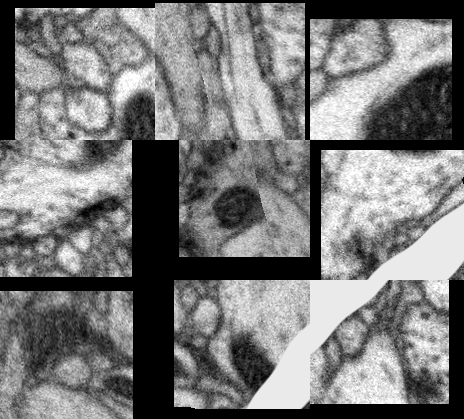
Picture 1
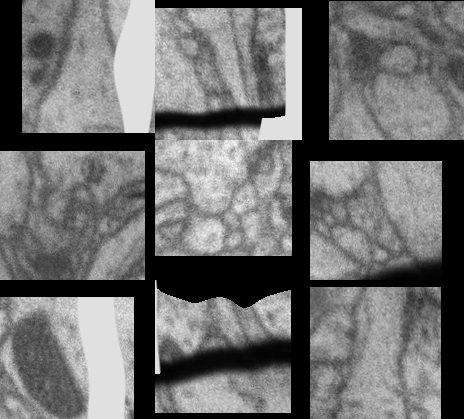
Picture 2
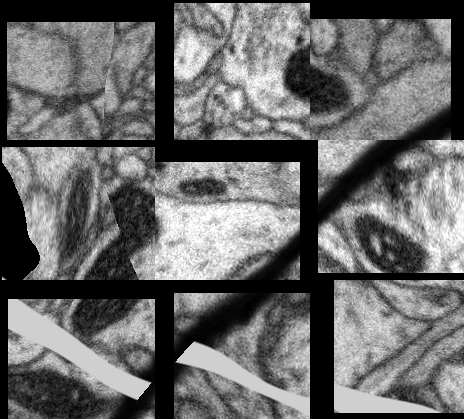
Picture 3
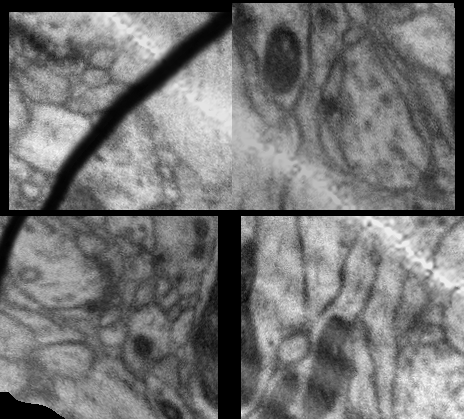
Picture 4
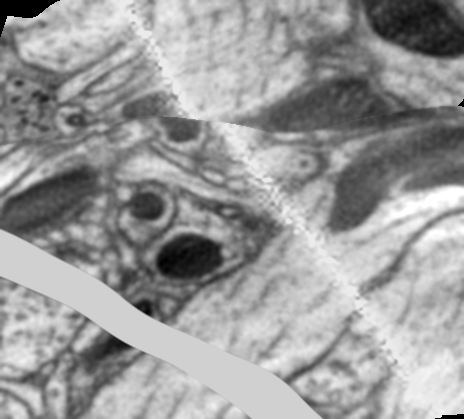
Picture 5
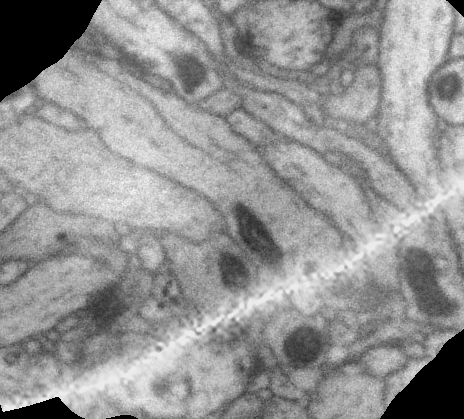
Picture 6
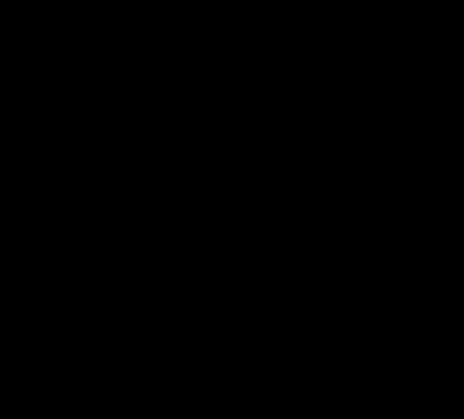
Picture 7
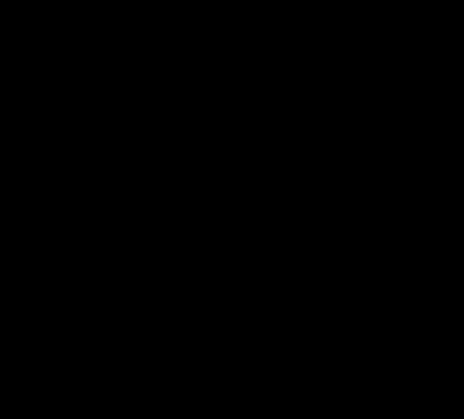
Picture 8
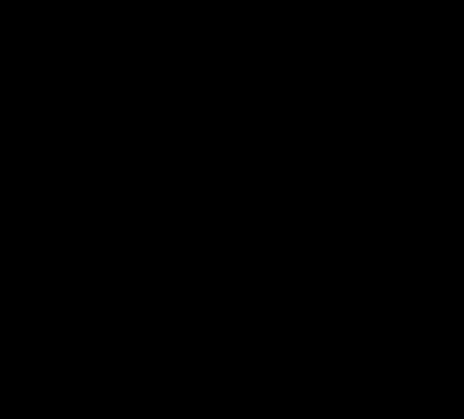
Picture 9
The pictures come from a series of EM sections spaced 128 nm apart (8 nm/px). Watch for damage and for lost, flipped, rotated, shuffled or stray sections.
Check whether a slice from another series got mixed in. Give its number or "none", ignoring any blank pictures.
5

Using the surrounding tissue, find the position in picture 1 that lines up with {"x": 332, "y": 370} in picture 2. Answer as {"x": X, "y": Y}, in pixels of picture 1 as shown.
{"x": 337, "y": 350}

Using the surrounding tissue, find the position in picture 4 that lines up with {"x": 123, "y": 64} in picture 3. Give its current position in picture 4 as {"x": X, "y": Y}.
{"x": 29, "y": 314}

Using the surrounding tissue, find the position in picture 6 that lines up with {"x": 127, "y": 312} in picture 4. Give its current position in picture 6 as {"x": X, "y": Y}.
{"x": 259, "y": 344}

